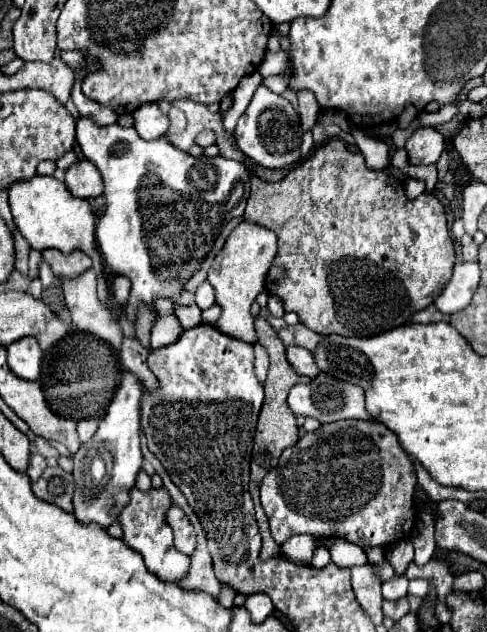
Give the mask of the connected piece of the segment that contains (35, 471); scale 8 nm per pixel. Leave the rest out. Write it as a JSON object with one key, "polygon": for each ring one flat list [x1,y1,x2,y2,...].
{"polygon":[[32,455,32,459,30,459,30,467,28,467,28,477,30,477,30,481,36,481,36,479,40,479,40,475,44,473,44,469,46,469,48,465,46,465,46,457,42,457,42,455]]}

